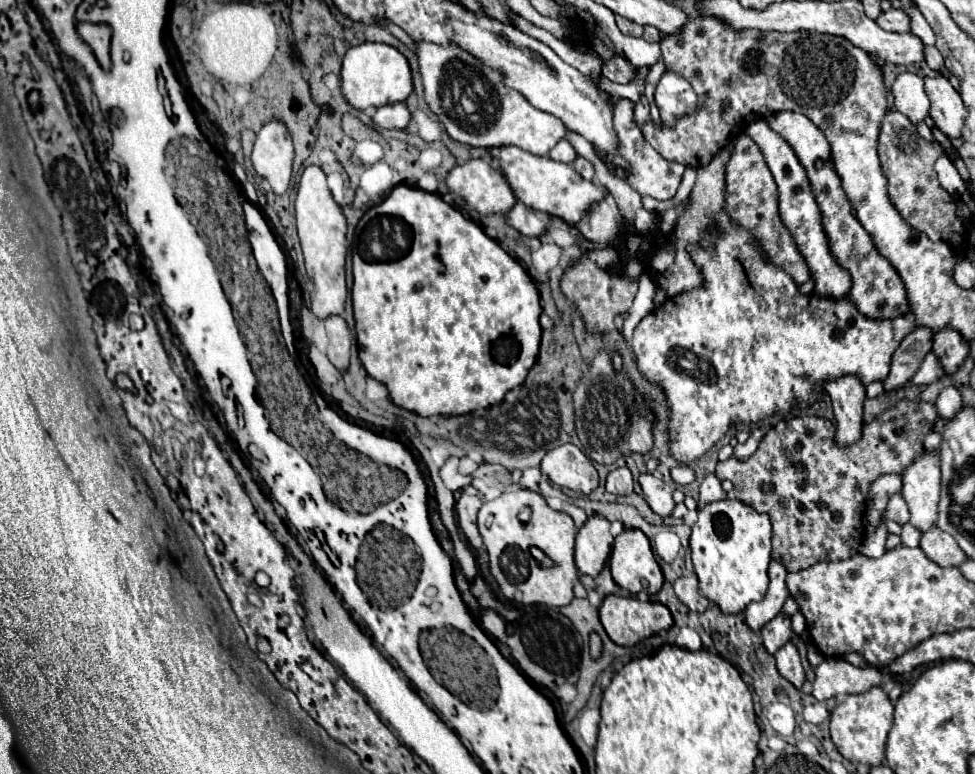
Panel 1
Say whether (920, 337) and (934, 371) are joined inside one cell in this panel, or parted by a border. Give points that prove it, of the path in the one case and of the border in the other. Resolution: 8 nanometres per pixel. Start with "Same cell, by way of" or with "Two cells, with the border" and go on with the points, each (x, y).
Two cells, with the border (910, 384), (911, 378), (913, 378), (919, 366), (923, 363), (925, 356), (932, 351)

